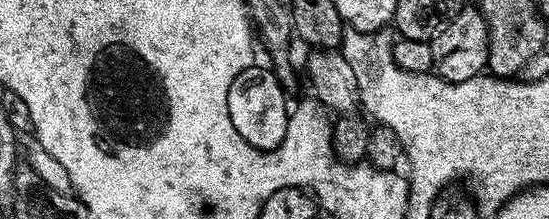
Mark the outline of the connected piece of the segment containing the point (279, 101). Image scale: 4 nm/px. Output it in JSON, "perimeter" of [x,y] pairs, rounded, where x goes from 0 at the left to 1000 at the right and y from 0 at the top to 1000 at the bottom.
{"perimeter":[[[472,292],[450,301],[430,352],[415,425],[415,521],[419,566],[426,566],[434,621],[441,621],[448,658],[455,658],[464,685],[492,689],[506,676],[506,658],[514,658],[528,543],[525,543],[525,466],[517,452],[519,397],[505,365],[503,324],[486,297],[481,301]]]}

